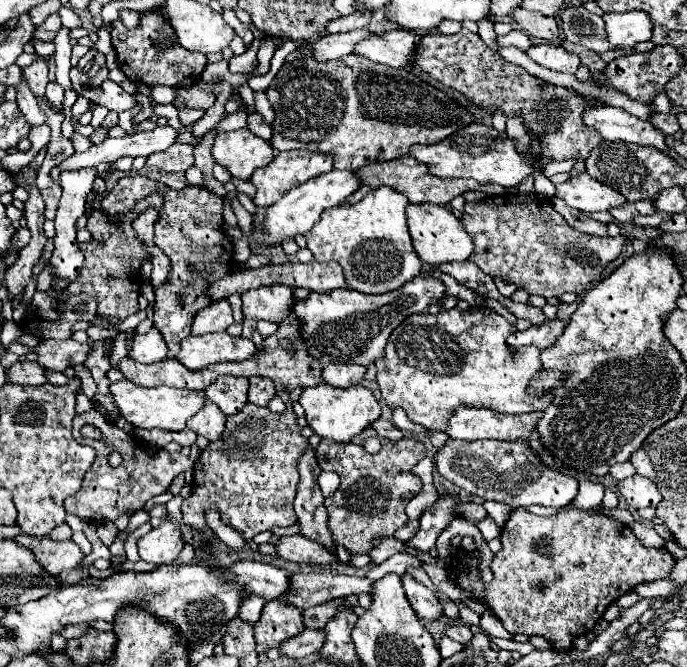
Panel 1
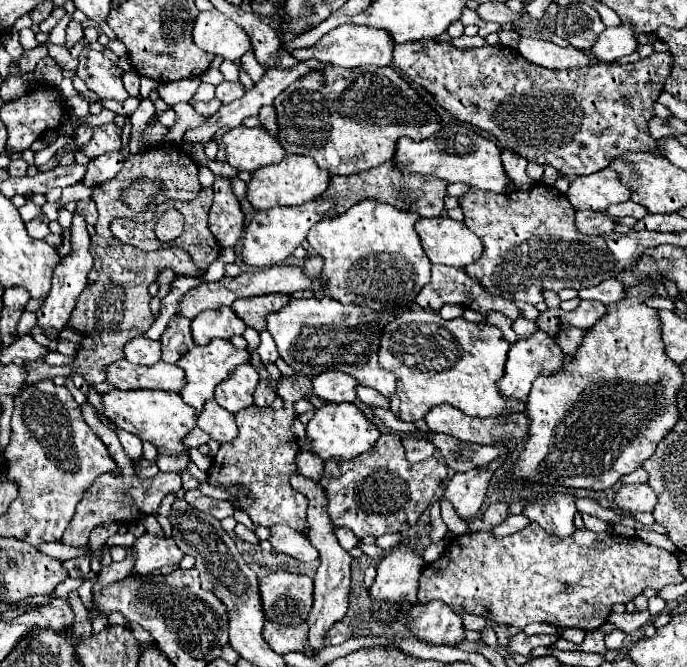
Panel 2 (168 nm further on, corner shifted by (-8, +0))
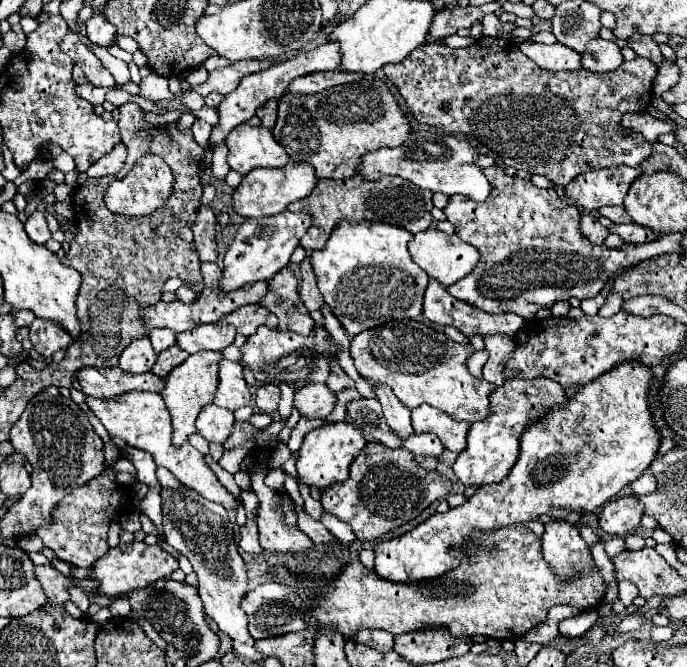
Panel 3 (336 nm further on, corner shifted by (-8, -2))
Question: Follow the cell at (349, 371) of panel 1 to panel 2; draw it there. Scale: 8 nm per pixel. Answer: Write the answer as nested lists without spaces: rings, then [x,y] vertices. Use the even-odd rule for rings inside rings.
[[[336,370],[322,372],[320,376],[312,378],[312,392],[324,402],[354,402],[356,386],[358,382],[352,376]]]

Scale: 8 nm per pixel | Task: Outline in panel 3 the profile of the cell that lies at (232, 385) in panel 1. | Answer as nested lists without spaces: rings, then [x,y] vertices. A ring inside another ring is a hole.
[[[222,360],[218,376],[220,376],[220,380],[218,380],[218,390],[216,390],[216,398],[214,398],[216,406],[228,408],[234,412],[252,402],[252,392],[242,376],[240,362]]]

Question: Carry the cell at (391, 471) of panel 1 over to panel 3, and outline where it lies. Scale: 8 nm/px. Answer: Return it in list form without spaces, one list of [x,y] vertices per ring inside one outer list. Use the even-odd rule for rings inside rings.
[[[368,442],[354,458],[348,480],[334,482],[322,490],[320,502],[328,514],[350,524],[358,540],[372,542],[414,520],[432,502],[446,498],[450,490],[452,482],[444,474],[438,470],[424,470],[408,450],[392,450],[380,442]]]

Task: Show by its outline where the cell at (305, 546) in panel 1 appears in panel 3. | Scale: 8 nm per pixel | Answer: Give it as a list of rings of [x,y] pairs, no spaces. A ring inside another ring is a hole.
[[[264,470],[252,472],[252,488],[260,500],[258,512],[258,532],[260,532],[260,546],[272,554],[308,554],[314,550],[314,542],[298,530],[298,526],[290,528],[280,522],[280,510],[276,506],[276,490],[264,484],[266,478]]]

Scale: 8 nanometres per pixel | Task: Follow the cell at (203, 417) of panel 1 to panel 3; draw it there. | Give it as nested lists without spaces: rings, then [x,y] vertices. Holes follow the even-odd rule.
[[[208,404],[200,412],[196,428],[208,442],[226,442],[234,428],[234,414],[216,404]]]

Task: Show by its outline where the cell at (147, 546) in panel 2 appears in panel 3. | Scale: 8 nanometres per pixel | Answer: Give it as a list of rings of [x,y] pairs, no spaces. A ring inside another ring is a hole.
[[[120,542],[116,548],[110,548],[100,562],[94,562],[92,578],[100,582],[98,592],[104,596],[124,596],[128,590],[144,588],[168,574],[172,574],[178,568],[178,562],[174,556],[170,556],[166,550],[162,550],[158,544],[148,546],[144,542]]]

